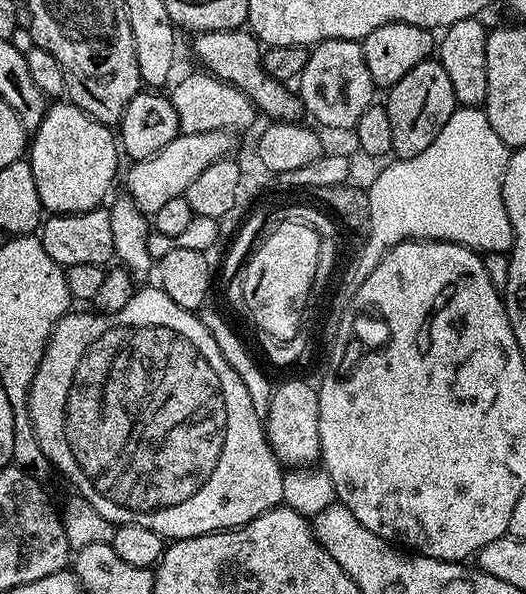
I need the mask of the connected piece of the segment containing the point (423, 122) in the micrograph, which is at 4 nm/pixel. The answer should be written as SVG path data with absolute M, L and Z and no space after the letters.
M439 60L414 64L414 68L410 68L410 72L406 72L398 84L391 86L387 94L390 136L394 139L392 154L396 158L413 158L418 156L418 152L430 148L430 144L434 144L434 136L442 132L446 120L450 120L452 113L458 109L450 76L446 76L446 68L442 68Z

